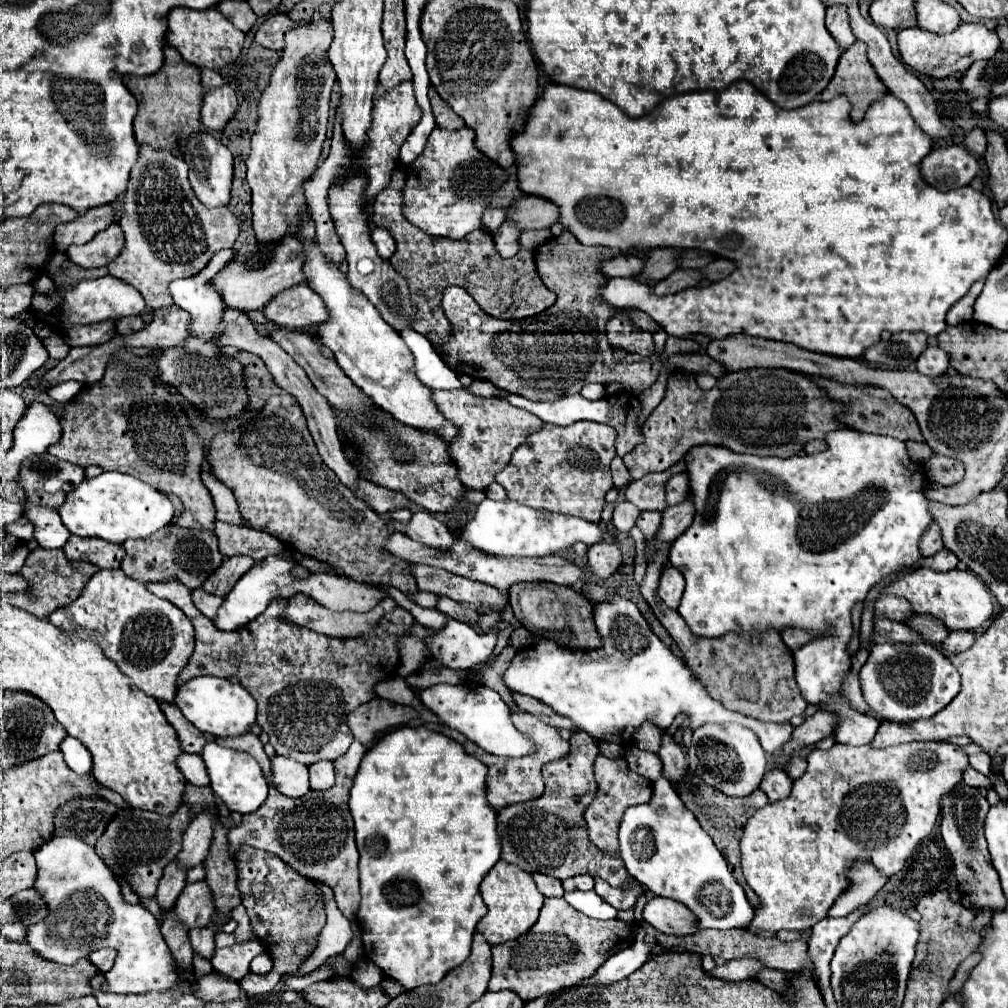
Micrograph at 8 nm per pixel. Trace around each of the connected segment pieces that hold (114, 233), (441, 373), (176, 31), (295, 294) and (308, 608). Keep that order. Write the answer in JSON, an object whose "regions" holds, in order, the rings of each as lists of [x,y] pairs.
{"regions":[[[[111,224],[107,230],[93,236],[91,242],[83,246],[69,246],[67,256],[73,264],[81,268],[99,268],[107,266],[113,258],[117,258],[123,250],[125,236],[121,234],[119,224]]],[[[403,330],[401,338],[415,356],[415,372],[423,384],[427,384],[431,390],[465,388],[457,380],[457,374],[445,364],[445,360],[435,352],[433,344],[423,334],[415,330]]],[[[173,8],[169,14],[167,42],[173,48],[177,48],[179,54],[193,66],[219,70],[223,66],[227,66],[229,62],[233,62],[241,54],[245,34],[241,30],[237,30],[229,20],[225,20],[217,8],[207,8],[207,10]]],[[[307,284],[283,290],[263,310],[271,322],[295,330],[319,326],[329,316],[325,302]]],[[[295,594],[293,598],[289,598],[287,602],[287,610],[285,614],[281,616],[285,622],[293,622],[293,624],[299,624],[299,626],[305,626],[305,628],[311,628],[313,632],[319,632],[319,634],[325,634],[325,636],[337,636],[337,638],[353,638],[353,636],[365,636],[373,630],[373,626],[377,624],[377,620],[391,612],[395,608],[395,600],[393,598],[385,598],[381,600],[371,612],[365,612],[365,614],[357,614],[357,612],[331,612],[327,610],[325,606],[317,604],[315,600],[307,598],[305,594]]]]}

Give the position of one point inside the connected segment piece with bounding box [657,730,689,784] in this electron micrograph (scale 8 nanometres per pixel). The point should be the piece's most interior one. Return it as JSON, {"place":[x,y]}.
{"place":[675,767]}

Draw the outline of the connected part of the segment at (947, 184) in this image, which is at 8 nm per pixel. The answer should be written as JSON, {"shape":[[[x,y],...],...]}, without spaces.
{"shape":[[[945,146],[935,148],[921,162],[921,176],[929,186],[947,192],[961,186],[967,186],[979,170],[979,164],[971,152],[963,146]]]}

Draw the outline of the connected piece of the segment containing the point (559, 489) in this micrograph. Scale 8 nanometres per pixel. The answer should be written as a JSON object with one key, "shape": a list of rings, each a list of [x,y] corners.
{"shape":[[[573,422],[569,426],[543,424],[539,432],[527,436],[525,442],[513,452],[511,462],[505,466],[503,472],[497,474],[497,482],[507,490],[509,498],[521,504],[577,516],[589,522],[599,522],[601,510],[605,506],[605,494],[613,488],[609,464],[615,458],[615,436],[617,432],[613,428],[597,422]]]}

